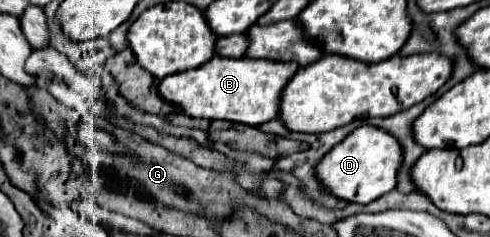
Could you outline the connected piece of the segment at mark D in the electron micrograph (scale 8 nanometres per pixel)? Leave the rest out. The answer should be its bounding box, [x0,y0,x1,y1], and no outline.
[317,126,403,204]

